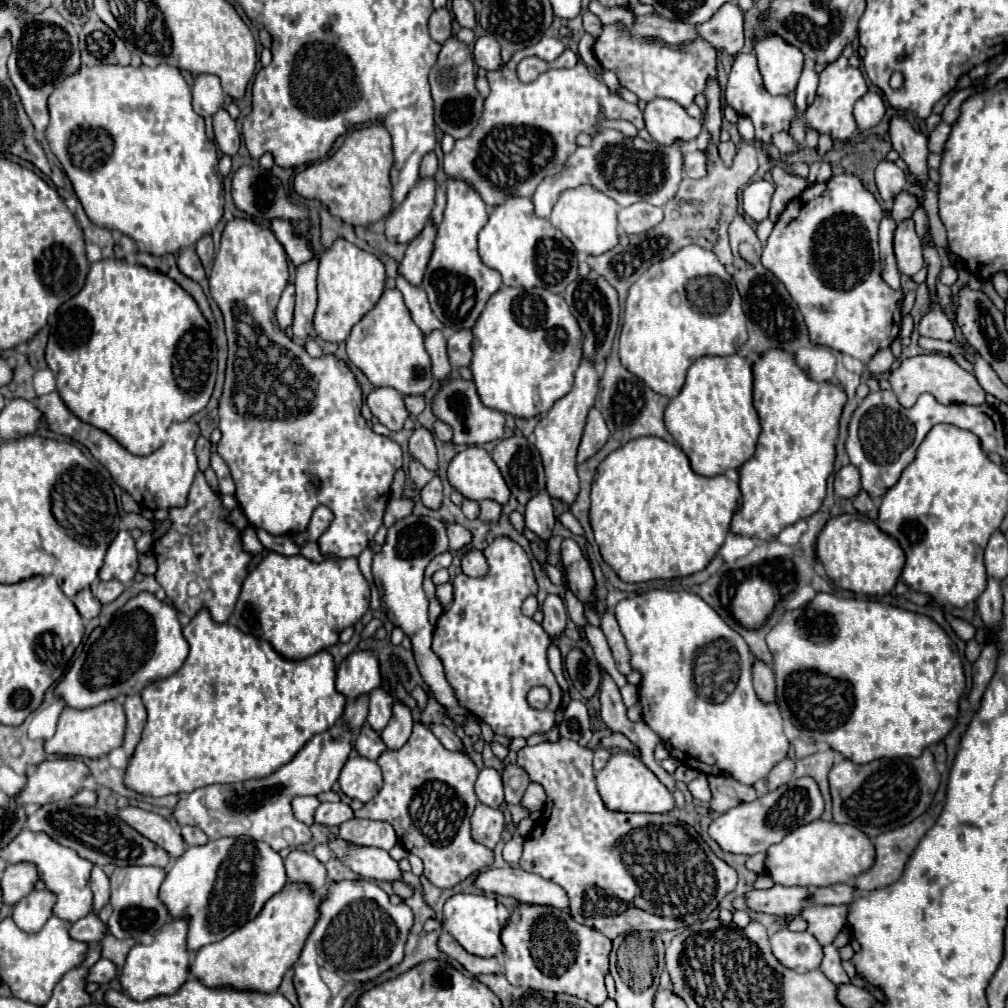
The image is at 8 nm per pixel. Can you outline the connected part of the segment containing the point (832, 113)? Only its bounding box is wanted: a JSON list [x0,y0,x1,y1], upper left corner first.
[804,55,868,141]

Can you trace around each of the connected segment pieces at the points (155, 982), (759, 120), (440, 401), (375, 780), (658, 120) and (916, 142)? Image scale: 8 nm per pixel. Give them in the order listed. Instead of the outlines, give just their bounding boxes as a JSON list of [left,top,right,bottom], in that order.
[[120,917,190,1001],[724,53,796,145],[432,377,506,445],[340,757,382,803],[644,97,702,145],[890,115,928,181]]

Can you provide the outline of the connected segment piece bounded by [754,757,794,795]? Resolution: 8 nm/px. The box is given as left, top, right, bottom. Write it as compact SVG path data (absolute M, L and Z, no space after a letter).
M786 757L786 759L780 761L764 779L760 779L760 781L754 785L754 789L758 791L758 795L764 795L764 793L774 791L776 787L788 783L788 781L792 779L792 775L794 775L794 761L792 761L790 757Z

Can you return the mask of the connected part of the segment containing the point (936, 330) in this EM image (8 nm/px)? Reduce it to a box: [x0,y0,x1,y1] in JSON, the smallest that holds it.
[918,303,954,341]

